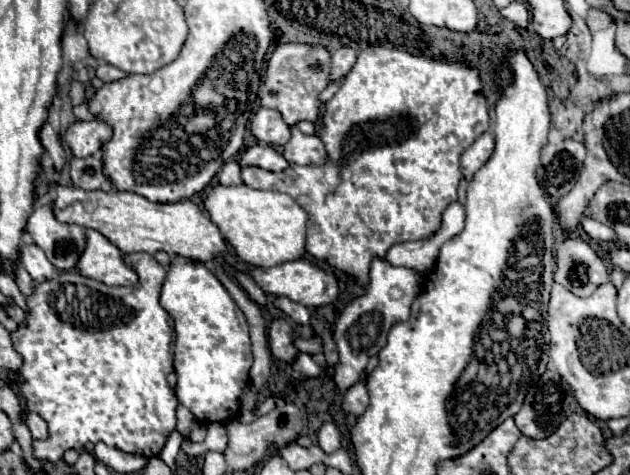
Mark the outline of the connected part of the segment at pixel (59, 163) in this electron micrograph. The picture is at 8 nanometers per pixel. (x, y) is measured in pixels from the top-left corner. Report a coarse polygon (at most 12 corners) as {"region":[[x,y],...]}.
{"region":[[48,122],[40,128],[40,142],[52,156],[54,168],[66,162],[58,134]]}

